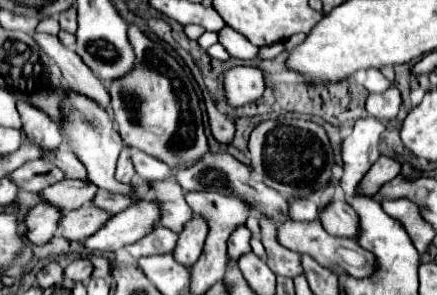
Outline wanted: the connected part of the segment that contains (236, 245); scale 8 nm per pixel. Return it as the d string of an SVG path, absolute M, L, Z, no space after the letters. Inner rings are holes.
M242 225L240 229L232 231L232 237L228 239L228 255L234 261L238 261L240 255L244 255L244 253L250 251L250 243L248 243L250 237L252 237L252 233L250 233L250 229L246 225Z

